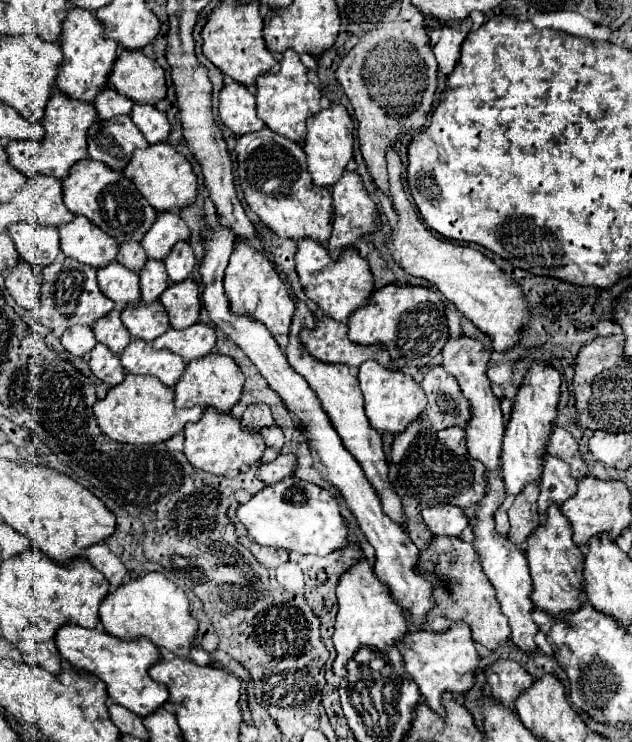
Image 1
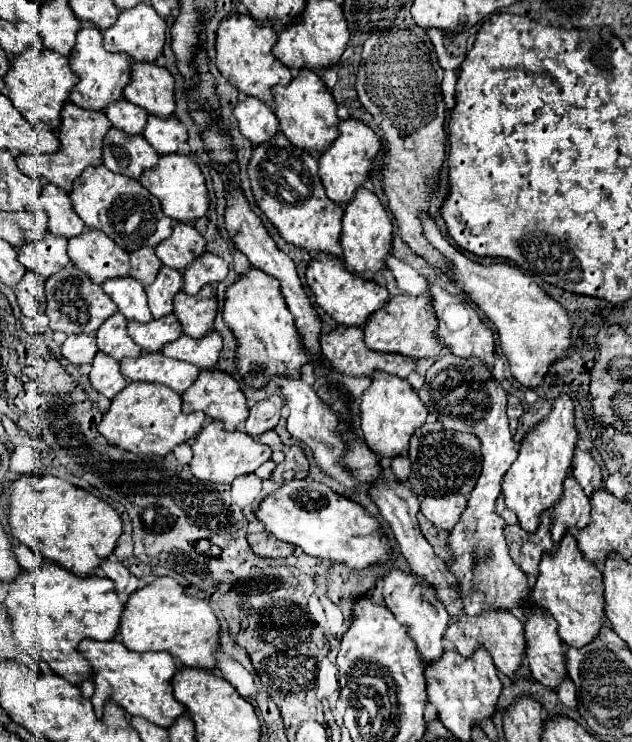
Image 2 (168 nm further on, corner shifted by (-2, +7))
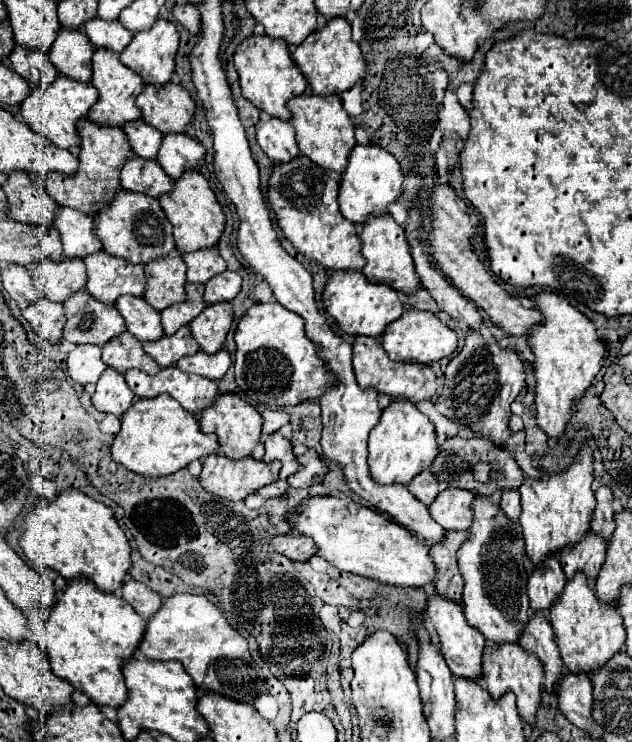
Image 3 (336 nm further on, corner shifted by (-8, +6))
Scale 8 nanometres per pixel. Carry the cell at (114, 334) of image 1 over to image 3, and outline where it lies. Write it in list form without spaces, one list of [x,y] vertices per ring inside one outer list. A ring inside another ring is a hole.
[[[128,332],[118,334],[112,338],[112,342],[106,342],[102,346],[102,358],[106,366],[116,368],[118,372],[138,368],[148,374],[156,374],[160,370],[160,366],[142,350],[142,342],[136,342],[136,338],[132,338]]]

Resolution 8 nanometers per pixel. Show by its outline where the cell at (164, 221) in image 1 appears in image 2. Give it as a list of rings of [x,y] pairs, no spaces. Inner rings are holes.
[[[174,225],[172,235],[154,251],[164,265],[176,271],[184,271],[186,267],[190,267],[192,261],[206,253],[206,241],[194,225]]]

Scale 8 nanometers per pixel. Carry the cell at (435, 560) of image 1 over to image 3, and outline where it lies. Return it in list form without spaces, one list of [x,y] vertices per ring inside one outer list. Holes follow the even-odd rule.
[[[504,642],[504,646],[488,646],[486,644],[482,670],[484,670],[484,674],[480,676],[480,684],[484,688],[488,688],[488,692],[494,698],[502,696],[506,690],[512,690],[516,694],[520,716],[528,724],[532,724],[536,708],[540,704],[540,688],[542,688],[542,666],[540,666],[540,660],[536,658],[536,654],[526,652],[518,644],[508,644],[508,642]]]

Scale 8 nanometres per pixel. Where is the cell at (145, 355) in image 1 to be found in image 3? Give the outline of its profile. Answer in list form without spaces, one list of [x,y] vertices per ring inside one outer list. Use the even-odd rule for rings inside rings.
[[[166,366],[154,376],[132,368],[124,372],[124,378],[136,396],[152,398],[168,392],[182,404],[182,408],[192,414],[198,414],[206,406],[210,406],[214,396],[218,394],[218,386],[212,380],[200,378],[198,374],[188,374],[178,366]]]

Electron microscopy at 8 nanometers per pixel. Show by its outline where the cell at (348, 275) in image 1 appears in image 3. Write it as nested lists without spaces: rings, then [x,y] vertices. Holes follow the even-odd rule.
[[[354,270],[330,272],[322,294],[322,304],[324,310],[336,320],[336,324],[346,334],[354,334],[354,336],[362,334],[372,338],[378,338],[384,332],[384,326],[398,320],[400,314],[404,312],[404,304],[396,290],[384,284],[368,282],[362,272],[354,272]]]

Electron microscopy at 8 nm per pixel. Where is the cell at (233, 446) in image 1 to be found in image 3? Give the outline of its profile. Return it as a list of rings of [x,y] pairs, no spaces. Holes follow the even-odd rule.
[[[210,454],[202,462],[204,462],[204,468],[198,478],[200,484],[214,496],[228,498],[228,500],[244,500],[244,496],[256,492],[258,488],[270,482],[276,482],[280,472],[280,462],[262,462],[262,460],[254,460],[252,456],[242,460],[232,460],[232,458],[224,458],[224,454]]]

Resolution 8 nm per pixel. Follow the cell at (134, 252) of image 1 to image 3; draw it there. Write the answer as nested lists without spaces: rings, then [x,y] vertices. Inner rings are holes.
[[[164,256],[158,258],[158,262],[148,262],[148,266],[144,266],[144,274],[148,274],[144,298],[156,310],[186,298],[186,264],[180,256]]]

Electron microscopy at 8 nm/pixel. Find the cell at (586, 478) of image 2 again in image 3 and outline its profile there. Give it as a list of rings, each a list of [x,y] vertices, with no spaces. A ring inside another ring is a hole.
[[[600,486],[596,492],[596,510],[592,512],[592,530],[598,532],[604,540],[610,540],[614,532],[614,510],[612,510],[612,492],[608,486]]]

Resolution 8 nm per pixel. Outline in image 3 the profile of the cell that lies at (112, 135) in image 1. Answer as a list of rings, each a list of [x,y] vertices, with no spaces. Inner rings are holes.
[[[140,156],[126,160],[120,172],[120,184],[126,190],[142,192],[152,198],[158,198],[172,190],[172,178],[160,170],[160,164],[156,160],[146,160]]]

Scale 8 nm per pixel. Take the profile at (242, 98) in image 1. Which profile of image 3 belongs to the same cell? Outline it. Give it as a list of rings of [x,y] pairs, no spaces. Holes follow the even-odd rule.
[[[260,118],[256,124],[256,140],[272,162],[288,162],[300,152],[292,124],[280,118]]]

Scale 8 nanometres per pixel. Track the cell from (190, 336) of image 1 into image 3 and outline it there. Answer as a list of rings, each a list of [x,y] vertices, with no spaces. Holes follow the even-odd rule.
[[[224,348],[218,350],[216,354],[204,354],[202,350],[198,350],[196,354],[192,354],[188,358],[180,358],[180,362],[176,362],[176,366],[190,374],[200,374],[210,380],[220,380],[230,366],[230,354]]]

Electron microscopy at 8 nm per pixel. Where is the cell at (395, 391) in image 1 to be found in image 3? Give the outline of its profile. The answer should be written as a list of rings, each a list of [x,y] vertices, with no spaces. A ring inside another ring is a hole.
[[[396,398],[382,410],[378,424],[372,428],[368,452],[370,452],[368,466],[370,466],[372,478],[376,478],[376,482],[408,484],[416,474],[426,470],[438,454],[434,426],[416,408],[414,402],[408,402],[406,398]]]

